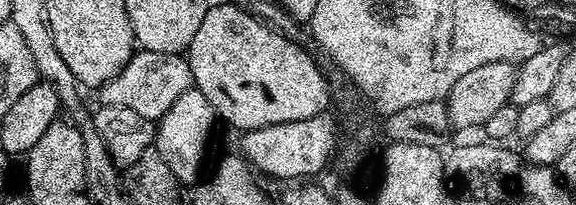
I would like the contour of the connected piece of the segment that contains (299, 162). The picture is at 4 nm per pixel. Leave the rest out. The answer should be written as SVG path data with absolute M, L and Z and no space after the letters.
M322 112L307 120L246 130L242 138L245 139L242 140L240 149L256 171L263 170L275 178L309 180L312 179L309 178L312 174L319 173L328 162L330 165L339 142L339 126L332 113Z

